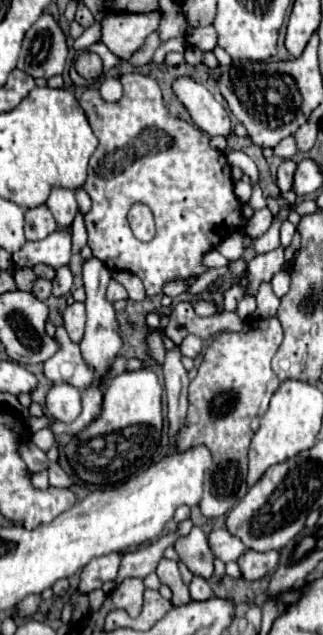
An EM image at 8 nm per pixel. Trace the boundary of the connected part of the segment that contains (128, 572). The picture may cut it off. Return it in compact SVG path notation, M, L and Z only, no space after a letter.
M186 519L182 523L178 523L178 531L168 535L168 537L160 537L156 543L150 543L138 551L130 551L130 553L124 553L122 555L122 563L120 563L120 571L118 571L118 577L116 581L124 581L128 577L140 577L144 579L148 573L152 573L158 565L158 561L162 559L162 553L166 547L170 547L176 537L182 537L182 535L188 535L192 529L192 521Z

